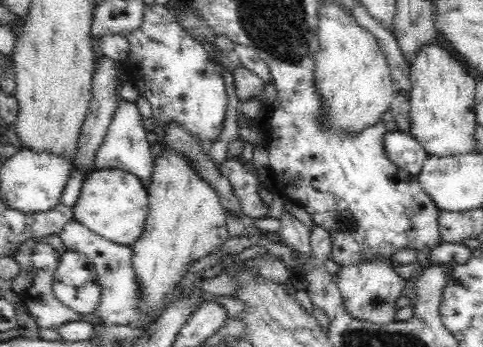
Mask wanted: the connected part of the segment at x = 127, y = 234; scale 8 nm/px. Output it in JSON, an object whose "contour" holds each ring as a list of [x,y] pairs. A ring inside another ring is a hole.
{"contour":[[[95,169],[83,181],[77,202],[73,206],[74,219],[92,233],[112,243],[131,246],[144,231],[149,199],[147,187],[134,173],[119,169]]]}

